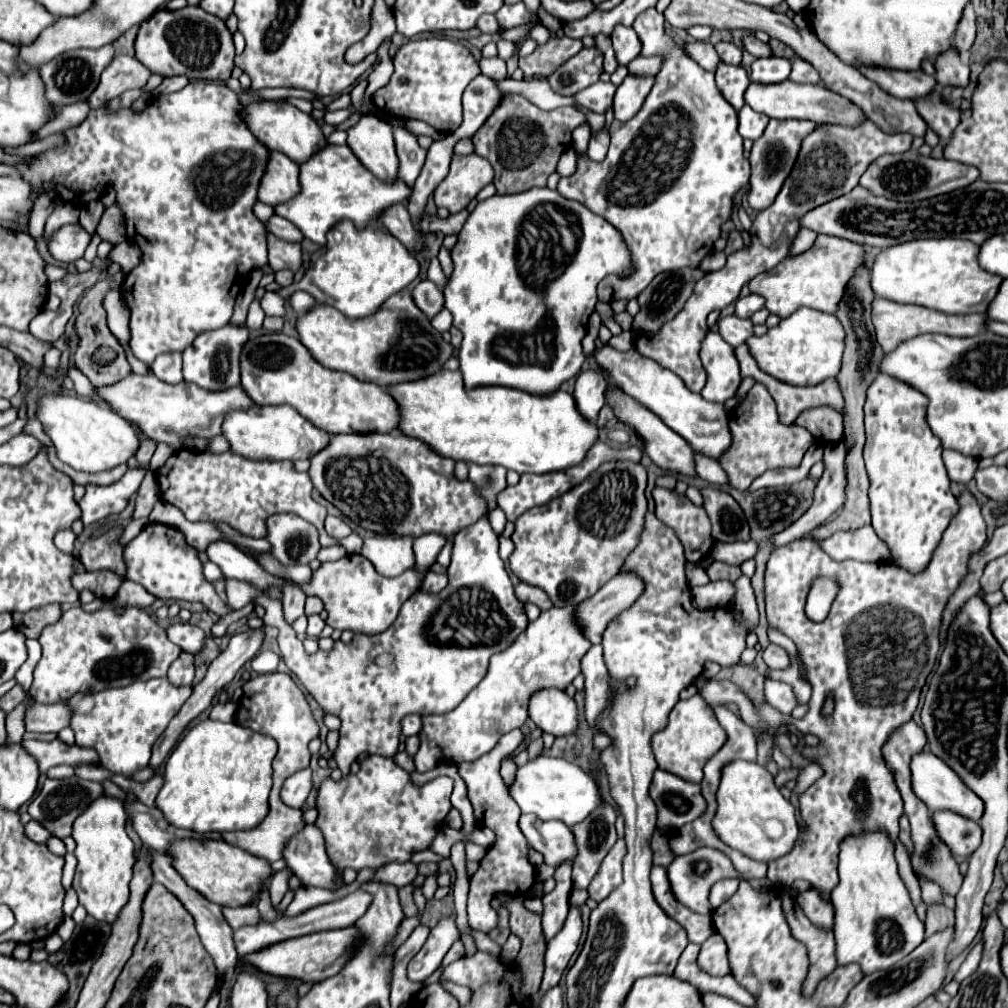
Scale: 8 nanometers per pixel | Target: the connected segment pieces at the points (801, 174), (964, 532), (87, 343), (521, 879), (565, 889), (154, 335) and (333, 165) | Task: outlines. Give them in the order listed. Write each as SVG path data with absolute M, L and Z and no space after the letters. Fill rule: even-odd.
M865 121L857 129L823 125L823 129L817 129L811 135L807 135L803 139L797 163L795 163L789 179L781 187L775 203L771 207L767 207L763 213L757 213L757 217L749 229L751 243L739 251L733 251L727 257L727 265L723 269L711 271L701 281L697 281L697 287L695 287L693 295L689 297L689 303L685 303L685 307L675 315L675 319L665 323L665 327L661 327L661 331L657 331L655 335L653 333L637 335L633 339L635 349L643 357L655 359L659 365L677 373L685 381L689 391L699 393L707 381L707 373L699 359L701 339L705 337L705 331L707 331L707 323L705 323L707 315L713 309L723 309L729 303L733 303L739 297L741 287L749 279L773 269L777 263L781 263L789 255L793 239L797 237L797 233L801 229L799 221L807 211L827 203L829 199L849 193L859 183L859 179L865 173L865 169L869 167L869 163L873 163L877 157L881 157L885 153L895 155L895 153L909 151L911 141L913 141L913 135L883 133L873 121Z
M965 489L965 491L961 491L961 495L957 497L957 501L959 501L959 511L957 511L957 515L951 519L951 523L949 523L949 527L945 529L945 533L943 533L937 549L935 549L933 555L931 555L929 565L927 565L921 573L909 573L907 569L897 567L897 565L893 565L893 563L865 563L865 561L855 561L855 559L835 561L835 559L831 559L815 541L811 541L811 539L807 539L807 537L805 537L805 539L797 539L797 541L793 541L793 543L789 543L789 545L785 545L785 547L777 547L777 549L771 553L771 559L769 559L767 571L765 571L767 619L769 619L769 625L777 625L789 639L795 641L797 651L799 651L799 657L801 657L801 663L803 663L803 669L805 669L805 677L807 677L807 681L809 681L811 687L813 687L811 701L809 701L809 709L807 709L807 713L805 713L803 719L797 721L797 719L793 719L791 715L783 715L779 709L771 707L767 701L763 701L761 705L757 705L739 685L735 685L735 683L731 683L731 681L715 681L715 679L707 679L707 681L705 681L703 699L709 701L711 705L715 705L715 703L735 703L735 705L739 707L739 711L741 711L741 719L743 719L745 725L749 725L751 729L753 729L753 727L761 727L761 729L767 731L767 729L777 729L777 727L781 727L781 725L789 725L789 723L791 723L791 725L795 725L799 731L811 733L811 735L819 737L819 745L817 745L817 747L805 747L805 749L803 749L803 757L807 757L809 761L817 763L817 765L823 769L823 775L803 793L803 799L799 799L801 827L799 827L797 843L795 843L795 847L793 847L787 855L783 855L781 859L773 859L773 861L769 863L769 873L767 873L767 877L769 877L771 883L775 883L775 885L779 885L779 887L791 887L791 883L793 883L795 879L807 879L815 889L821 889L821 891L827 891L827 893L829 893L829 891L839 883L839 875L837 875L837 855L839 855L839 845L841 845L843 839L847 839L847 837L851 837L851 835L859 835L859 833L863 833L863 831L885 831L893 843L897 841L897 835L899 835L899 817L903 815L903 803L901 803L901 795L897 795L897 787L895 787L895 783L893 783L893 775L889 773L889 769L887 769L887 765L885 765L885 759L883 759L883 755L881 755L881 747L883 747L885 739L889 737L889 731L893 731L893 727L899 727L901 723L905 723L905 721L909 721L909 719L913 717L913 713L915 713L915 709L917 709L917 703L919 703L921 689L923 689L929 673L933 671L933 665L935 665L937 655L939 655L939 647L941 647L941 645L939 645L939 625L941 625L941 613L943 613L943 609L945 609L945 603L947 603L949 595L957 589L957 585L961 583L961 579L965 577L965 573L967 573L967 561L969 561L969 557L971 557L971 551L979 551L979 549L985 545L985 541L987 541L985 521L983 521L981 513L979 513L979 503L977 503L977 499ZM813 575L833 575L835 579L841 579L841 591L839 591L837 599L833 601L833 607L831 607L829 615L827 615L827 619L821 621L821 623L809 621L807 615L805 615L805 595L807 595L807 591L809 591L809 579L813 579ZM827 693L833 693L833 697L835 697L835 711L833 711L831 717L821 717L821 705L823 705Z
M101 279L95 287L91 287L83 299L79 301L79 315L75 319L75 331L79 337L79 345L75 351L75 367L89 377L89 381L93 385L105 385L105 383L117 383L121 379L125 379L125 375L131 373L131 365L127 363L125 351L119 345L119 341L115 339L115 335L109 331L107 327L107 313L101 305L105 293L109 291L109 283L105 279ZM95 355L95 361L93 361Z
M519 729L509 731L499 739L499 743L483 755L481 759L473 763L461 763L459 765L459 775L467 785L469 791L469 801L471 801L474 816L481 817L481 825L492 829L496 834L496 840L481 859L479 869L470 877L469 893L467 899L467 915L469 915L469 925L473 929L479 929L483 933L493 931L498 924L498 913L491 906L493 897L505 893L505 895L527 895L535 883L535 867L527 861L527 839L521 835L518 826L518 819L521 815L519 806L509 797L507 785L503 783L499 775L499 767L503 757L511 755L517 751L519 743L523 739L523 733Z
M563 861L557 869L555 869L555 889L545 895L543 901L543 931L545 931L545 939L549 941L561 927L561 923L565 921L565 915L569 913L569 893L573 889L571 883L571 861Z
M195 81L195 83L189 83L187 87L183 87L181 91L155 97L151 103L147 103L147 107L143 111L133 111L131 107L111 111L107 105L91 109L83 123L63 131L65 143L61 147L53 147L53 149L47 149L43 153L37 153L37 155L31 157L29 163L13 165L21 173L21 177L33 187L31 203L35 203L35 199L43 193L55 193L65 201L65 195L67 195L65 191L67 189L77 193L79 201L89 203L89 201L97 201L103 195L107 185L115 189L117 205L119 205L119 209L123 211L123 217L125 217L125 233L141 249L141 263L131 273L125 275L125 281L121 285L121 293L123 293L125 305L131 311L131 323L129 323L129 327L131 327L131 349L133 349L135 357L139 361L143 361L145 365L151 365L155 361L155 357L161 355L161 353L183 351L203 331L213 331L213 329L223 327L233 315L235 299L241 293L241 289L245 287L249 273L267 263L265 227L253 215L253 203L257 201L257 185L261 181L261 175L265 173L265 163L267 163L267 157L269 157L269 149L263 143L259 143L255 139L255 135L245 127L245 123L239 117L239 109L241 109L239 97L229 87L209 83L209 81Z
M327 143L323 149L313 153L305 163L299 165L299 193L273 207L273 211L291 221L305 239L315 241L317 245L325 243L327 231L341 219L351 219L355 227L365 227L367 223L373 223L381 211L393 203L403 203L411 189L401 183L381 183L373 173L365 171L361 167L359 159L353 155L353 151L347 145L331 145Z

